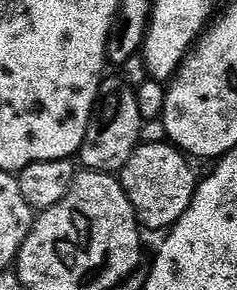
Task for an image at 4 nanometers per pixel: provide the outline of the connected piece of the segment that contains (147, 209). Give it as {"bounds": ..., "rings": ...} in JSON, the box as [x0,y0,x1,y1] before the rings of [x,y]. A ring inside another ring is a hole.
{"bounds":[117,142,197,233],"rings":[[[170,142],[140,143],[129,162],[125,162],[117,179],[144,229],[152,228],[162,233],[174,226],[185,210],[189,210],[189,202],[195,197],[197,187],[197,175],[190,163],[192,161]]]}

